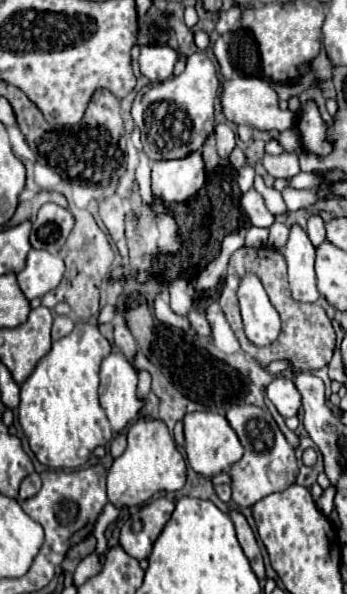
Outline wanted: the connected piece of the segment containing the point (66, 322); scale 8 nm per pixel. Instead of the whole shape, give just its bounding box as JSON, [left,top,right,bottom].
[51,315,75,341]

